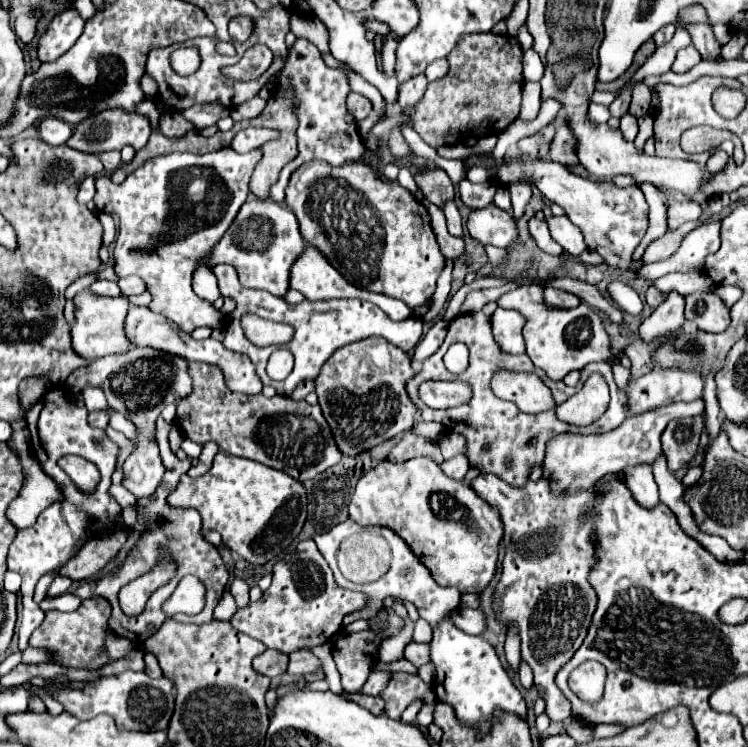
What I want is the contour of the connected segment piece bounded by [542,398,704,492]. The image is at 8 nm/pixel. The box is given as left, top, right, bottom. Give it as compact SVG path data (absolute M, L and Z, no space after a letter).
M700 398L692 402L676 402L664 408L654 408L652 412L644 412L644 416L630 416L616 430L604 434L562 432L548 440L542 470L552 480L554 492L576 492L576 488L590 488L600 476L606 474L606 470L620 470L642 462L652 464L652 460L656 460L656 452L662 452L660 436L668 422L676 418L698 416L702 412L704 400Z

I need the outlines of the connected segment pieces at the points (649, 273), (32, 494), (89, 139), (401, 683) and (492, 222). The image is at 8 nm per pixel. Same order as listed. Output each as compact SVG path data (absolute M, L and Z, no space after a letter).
M710 222L684 236L680 248L664 262L646 264L640 268L642 278L660 278L670 272L694 272L704 266L708 254L720 248L720 222Z
M16 420L12 422L12 428L14 434L8 442L20 452L24 470L28 472L28 484L24 484L24 492L20 492L20 496L8 506L8 518L16 524L16 528L28 528L36 522L44 508L60 500L60 494L54 480L40 470L40 464L34 458L26 422Z
M104 110L96 116L92 116L92 120L84 120L76 126L76 132L72 136L72 140L68 140L68 146L82 150L82 152L106 152L106 150L122 150L124 146L132 146L134 150L140 150L146 146L148 138L150 138L152 126L148 116L140 116L136 112L118 112L118 110Z
M394 672L392 682L380 695L384 698L385 711L390 718L400 718L400 714L416 700L421 700L424 705L435 704L437 695L432 687L422 678L414 674L400 674Z
M494 204L470 214L468 232L482 244L492 244L498 248L512 246L519 238L514 216Z

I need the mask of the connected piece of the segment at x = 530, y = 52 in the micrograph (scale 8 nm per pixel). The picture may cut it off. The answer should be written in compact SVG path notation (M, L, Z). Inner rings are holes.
M531 48L523 52L523 75L526 81L540 81L544 64L539 55Z

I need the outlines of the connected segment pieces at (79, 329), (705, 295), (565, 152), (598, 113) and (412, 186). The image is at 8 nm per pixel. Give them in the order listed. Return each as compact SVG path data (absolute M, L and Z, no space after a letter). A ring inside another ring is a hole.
M80 292L74 296L76 304L76 322L72 324L72 348L86 360L96 360L108 354L124 354L132 348L126 332L124 320L128 314L128 298L118 296L108 300L106 296L88 296L88 292Z
M694 292L686 296L686 318L696 322L700 330L724 332L730 326L730 308L714 292Z
M568 122L560 124L556 128L556 136L550 144L548 152L550 160L564 166L574 166L576 164L576 144L574 142L576 142L576 138L574 138Z
M590 104L588 106L588 118L592 120L592 124L602 124L610 118L610 112L608 112L608 106L602 106L602 104Z
M404 166L400 168L399 170L399 175L397 178L397 181L399 184L407 189L408 191L411 192L411 194L417 198L418 200L423 199L423 194L421 190L418 188L416 185L414 179L413 179L413 174L410 172L410 167L409 166Z

